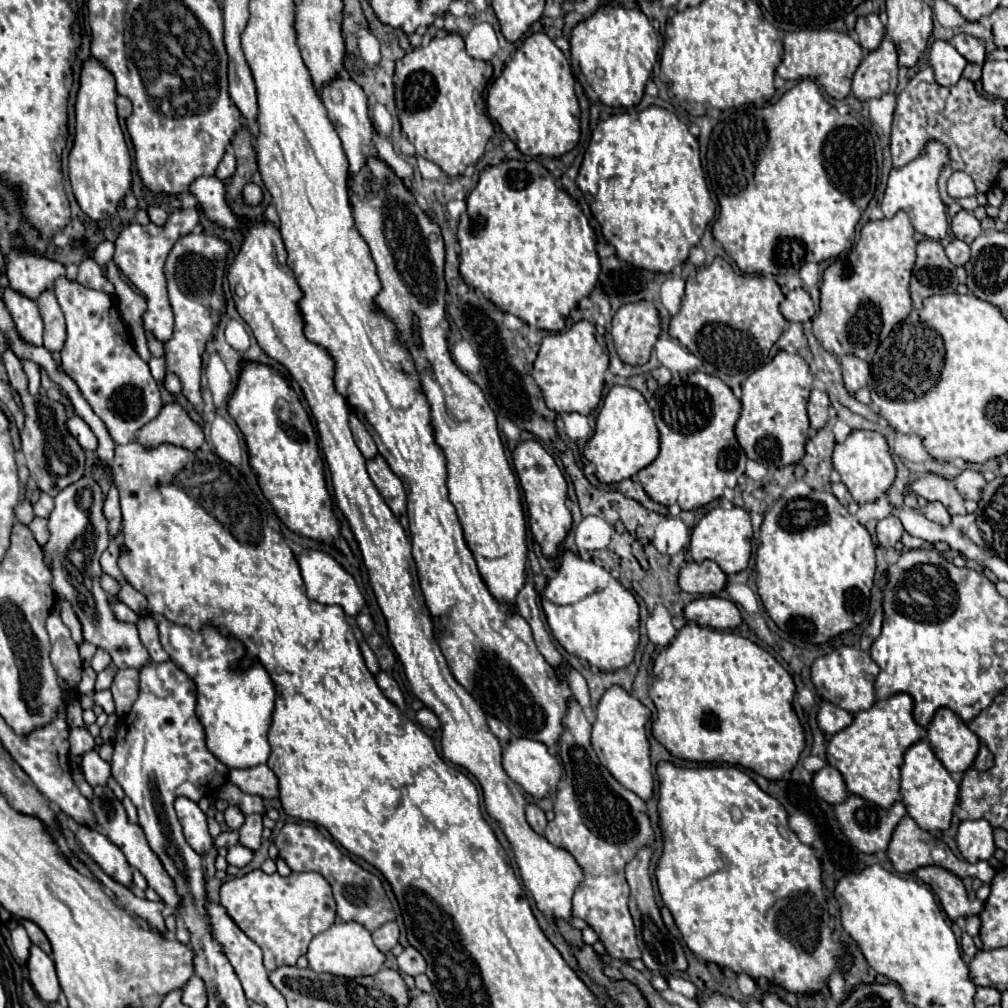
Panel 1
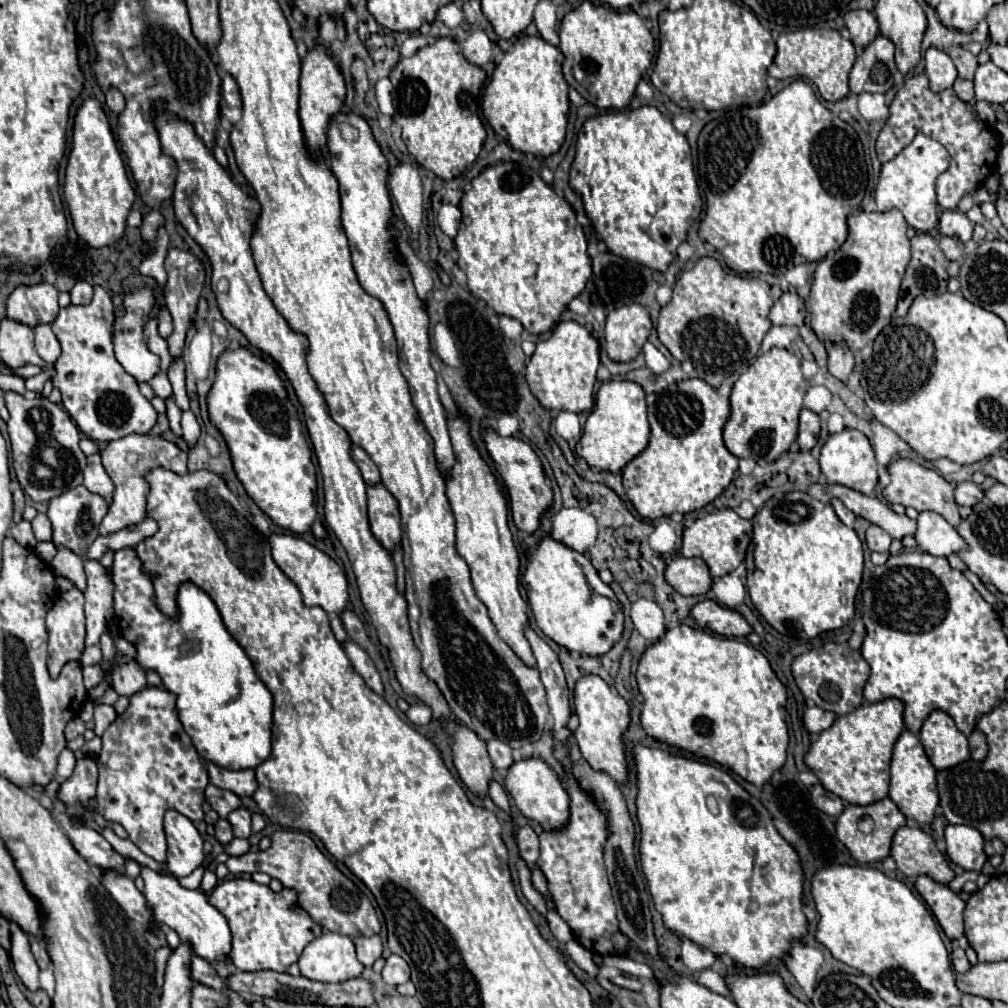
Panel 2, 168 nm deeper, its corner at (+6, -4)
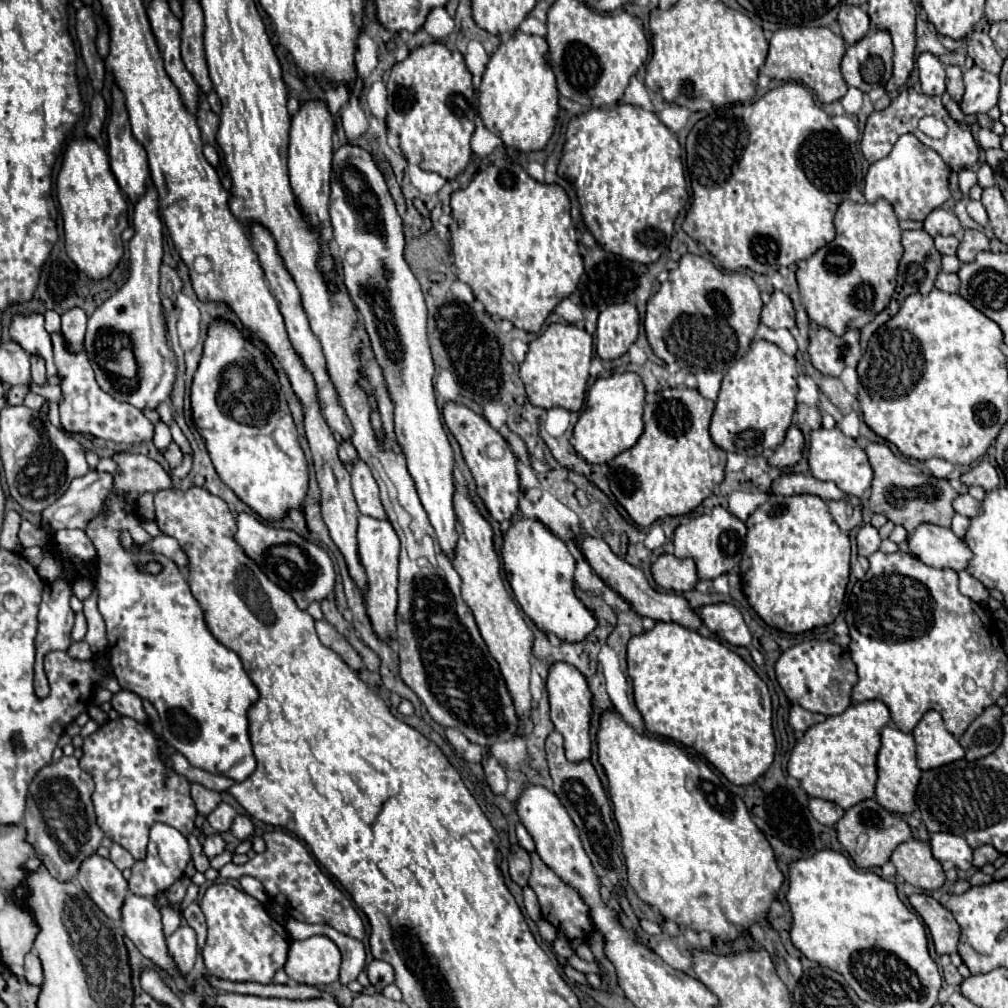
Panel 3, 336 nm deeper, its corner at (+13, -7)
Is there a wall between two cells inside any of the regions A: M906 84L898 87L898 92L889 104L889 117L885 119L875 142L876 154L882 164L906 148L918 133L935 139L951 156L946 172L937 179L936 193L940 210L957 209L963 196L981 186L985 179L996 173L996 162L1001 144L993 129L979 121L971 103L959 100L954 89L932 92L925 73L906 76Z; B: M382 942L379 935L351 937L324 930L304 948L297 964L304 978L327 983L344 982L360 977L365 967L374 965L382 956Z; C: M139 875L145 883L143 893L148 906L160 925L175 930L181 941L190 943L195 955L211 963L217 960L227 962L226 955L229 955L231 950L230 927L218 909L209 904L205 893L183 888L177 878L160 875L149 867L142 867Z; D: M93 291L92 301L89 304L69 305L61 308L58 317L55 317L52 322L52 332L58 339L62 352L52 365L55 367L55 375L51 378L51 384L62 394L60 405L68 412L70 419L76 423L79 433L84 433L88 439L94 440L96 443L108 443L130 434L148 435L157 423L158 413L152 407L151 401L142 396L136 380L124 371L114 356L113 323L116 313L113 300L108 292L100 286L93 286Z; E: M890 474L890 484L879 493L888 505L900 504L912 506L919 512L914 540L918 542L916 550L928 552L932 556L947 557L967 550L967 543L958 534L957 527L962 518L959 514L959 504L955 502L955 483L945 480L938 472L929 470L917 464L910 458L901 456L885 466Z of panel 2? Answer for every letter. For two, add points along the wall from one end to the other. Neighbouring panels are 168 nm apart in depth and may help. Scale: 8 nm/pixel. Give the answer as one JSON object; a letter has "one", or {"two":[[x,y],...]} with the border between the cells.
{"A":"one","B":{"two":[[353,937],[355,956],[364,967]]},"C":"one","D":"one","E":{"two":[[919,512],[925,510],[936,511],[956,527]]}}

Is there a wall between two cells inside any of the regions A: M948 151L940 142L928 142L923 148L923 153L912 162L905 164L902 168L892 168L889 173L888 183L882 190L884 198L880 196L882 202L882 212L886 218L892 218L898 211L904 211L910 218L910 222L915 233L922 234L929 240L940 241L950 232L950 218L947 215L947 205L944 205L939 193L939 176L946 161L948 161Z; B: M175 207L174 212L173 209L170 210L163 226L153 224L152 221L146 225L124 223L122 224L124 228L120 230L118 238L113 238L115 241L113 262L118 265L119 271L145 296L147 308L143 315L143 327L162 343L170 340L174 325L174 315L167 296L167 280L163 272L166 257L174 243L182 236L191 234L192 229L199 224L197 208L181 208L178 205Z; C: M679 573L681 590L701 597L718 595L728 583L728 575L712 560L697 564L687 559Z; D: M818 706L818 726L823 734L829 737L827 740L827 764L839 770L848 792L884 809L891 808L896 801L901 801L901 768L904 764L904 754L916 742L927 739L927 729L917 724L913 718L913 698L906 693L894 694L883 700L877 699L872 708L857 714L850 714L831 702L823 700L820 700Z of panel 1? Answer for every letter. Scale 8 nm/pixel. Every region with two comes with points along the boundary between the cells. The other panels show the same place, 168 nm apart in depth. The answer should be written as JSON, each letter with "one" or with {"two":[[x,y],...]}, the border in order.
{"A":"one","B":"one","C":"one","D":{"two":[[853,714],[850,723],[828,736]]}}

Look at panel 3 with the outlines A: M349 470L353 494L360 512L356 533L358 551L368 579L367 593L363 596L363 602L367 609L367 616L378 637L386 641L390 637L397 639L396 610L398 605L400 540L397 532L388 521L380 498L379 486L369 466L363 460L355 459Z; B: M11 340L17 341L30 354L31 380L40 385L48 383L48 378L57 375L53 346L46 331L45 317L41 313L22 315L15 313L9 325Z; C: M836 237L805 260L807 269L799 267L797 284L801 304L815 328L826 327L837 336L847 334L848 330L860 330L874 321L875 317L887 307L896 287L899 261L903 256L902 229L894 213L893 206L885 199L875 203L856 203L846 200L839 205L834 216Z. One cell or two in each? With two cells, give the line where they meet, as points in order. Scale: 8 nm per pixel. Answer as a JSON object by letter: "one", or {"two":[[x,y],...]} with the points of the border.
{"A":{"two":[[360,514],[369,514],[387,520]]},"B":{"two":[[30,354],[36,353],[44,358],[45,374],[48,377]]},"C":"one"}

